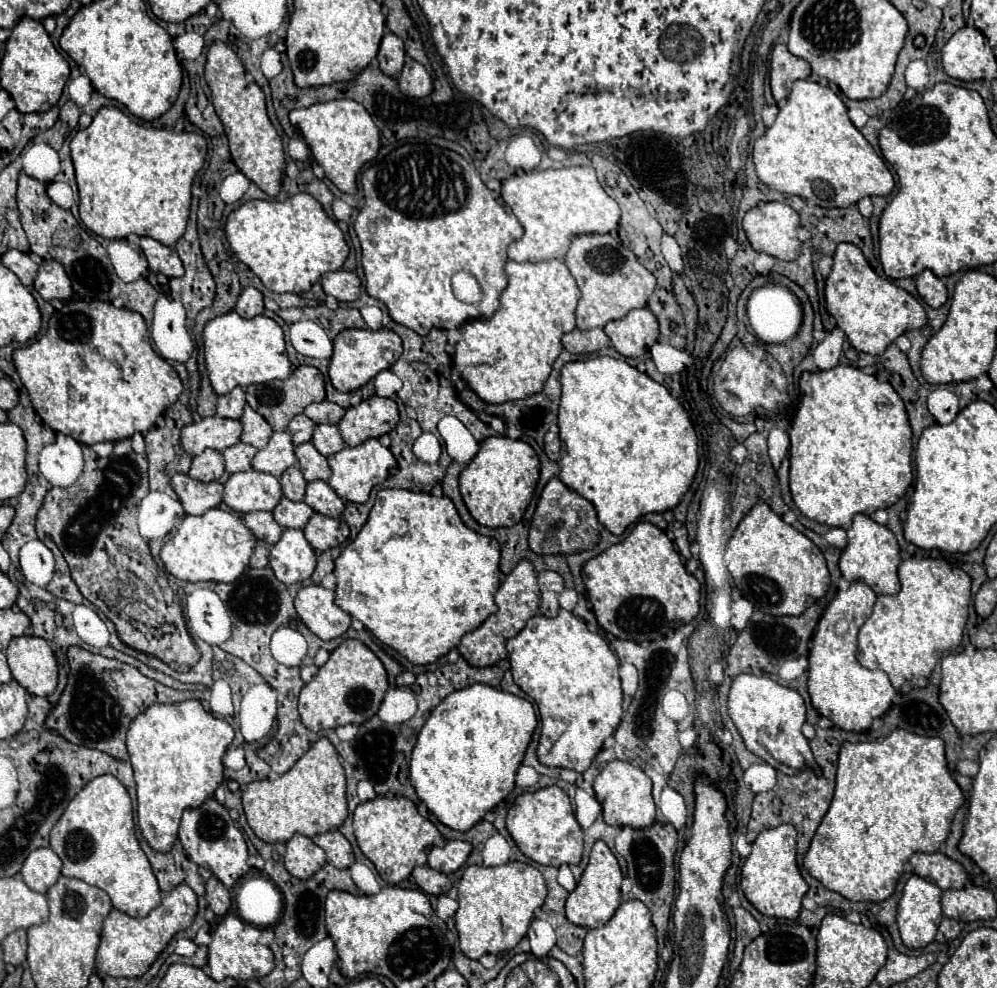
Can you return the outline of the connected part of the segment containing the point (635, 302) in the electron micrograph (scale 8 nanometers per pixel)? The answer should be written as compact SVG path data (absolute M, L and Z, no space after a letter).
M619 220L618 226L612 230L612 232L608 232L608 234L580 234L580 236L576 236L574 240L572 240L572 246L570 246L570 250L568 250L568 254L566 254L566 258L564 258L564 262L566 262L566 266L568 266L568 270L570 270L570 274L574 276L574 280L576 280L576 284L578 284L578 288L580 288L580 292L582 292L582 298L580 298L580 302L578 302L578 308L576 308L576 328L578 330L590 330L590 328L596 328L596 326L606 326L610 320L620 320L620 318L624 318L630 310L634 310L634 308L644 308L646 306L646 302L648 302L648 298L650 298L650 294L654 292L654 288L656 288L656 278L636 260L636 256L628 250L628 248L624 248L622 246L622 242L618 236L619 230Z

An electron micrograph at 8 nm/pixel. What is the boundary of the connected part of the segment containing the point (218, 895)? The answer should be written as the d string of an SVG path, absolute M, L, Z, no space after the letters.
M214 876L206 882L206 902L216 916L224 916L231 906L231 895L228 888Z

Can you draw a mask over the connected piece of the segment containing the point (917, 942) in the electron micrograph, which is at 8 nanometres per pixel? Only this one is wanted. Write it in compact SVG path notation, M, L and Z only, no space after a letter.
M910 876L898 902L898 930L906 948L922 948L934 940L942 920L942 890L920 876Z

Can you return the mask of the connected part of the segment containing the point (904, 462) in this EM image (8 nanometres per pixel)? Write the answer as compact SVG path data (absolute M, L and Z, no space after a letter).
M838 364L838 366L830 368L830 370L802 372L802 376L800 376L800 391L802 402L800 402L798 411L791 422L790 430L788 430L788 434L790 434L790 450L788 452L790 462L789 488L792 500L798 506L798 510L806 518L810 518L810 520L816 520L816 522L826 524L826 526L838 526L838 528L848 530L848 526L852 524L854 514L872 514L878 508L890 508L892 504L896 504L906 494L906 490L910 488L914 480L912 430L910 422L908 422L908 414L906 414L904 402L896 394L896 390L888 382L880 382L878 378L864 374L860 368Z

